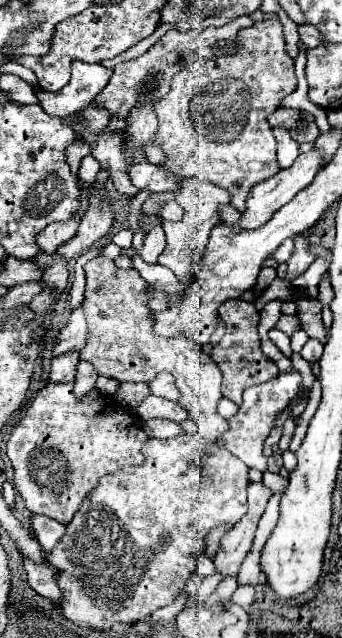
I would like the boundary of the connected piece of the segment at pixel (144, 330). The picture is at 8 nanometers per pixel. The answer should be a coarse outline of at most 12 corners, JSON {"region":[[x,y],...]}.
{"region":[[85,264],[89,336],[79,356],[107,378],[175,376],[209,456],[227,420],[221,370],[189,338],[155,338],[147,282]]}

